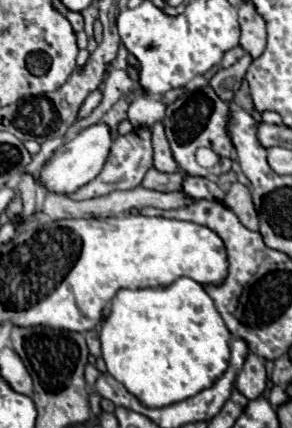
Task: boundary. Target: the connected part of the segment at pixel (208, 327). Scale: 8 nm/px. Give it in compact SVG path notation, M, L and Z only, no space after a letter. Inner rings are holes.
M178 278L170 286L120 290L100 330L108 372L148 408L170 406L212 388L228 368L230 338L214 300L192 278Z

